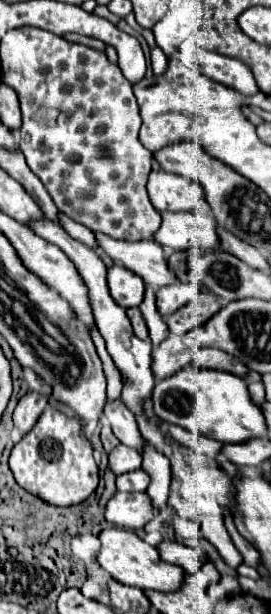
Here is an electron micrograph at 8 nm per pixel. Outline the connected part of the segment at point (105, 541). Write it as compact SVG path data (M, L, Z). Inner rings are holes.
M107 528L99 534L101 552L97 562L121 584L135 586L141 590L157 590L157 592L175 592L181 582L185 582L185 572L175 564L165 564L155 546L143 542L135 532L121 528Z

